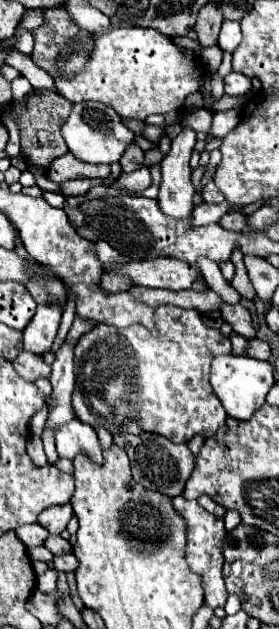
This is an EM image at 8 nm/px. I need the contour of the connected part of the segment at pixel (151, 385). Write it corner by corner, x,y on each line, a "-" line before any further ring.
160,305
154,309
154,325
158,335
152,335
150,329
138,323
124,329
100,323
78,339
78,349
74,349
76,387
72,393
78,419
92,427
104,427
110,433
158,433
172,443
188,443
194,435
212,437
220,429
226,429
226,411
210,385
210,365
218,355
232,355
230,339
220,329
206,327
196,309

